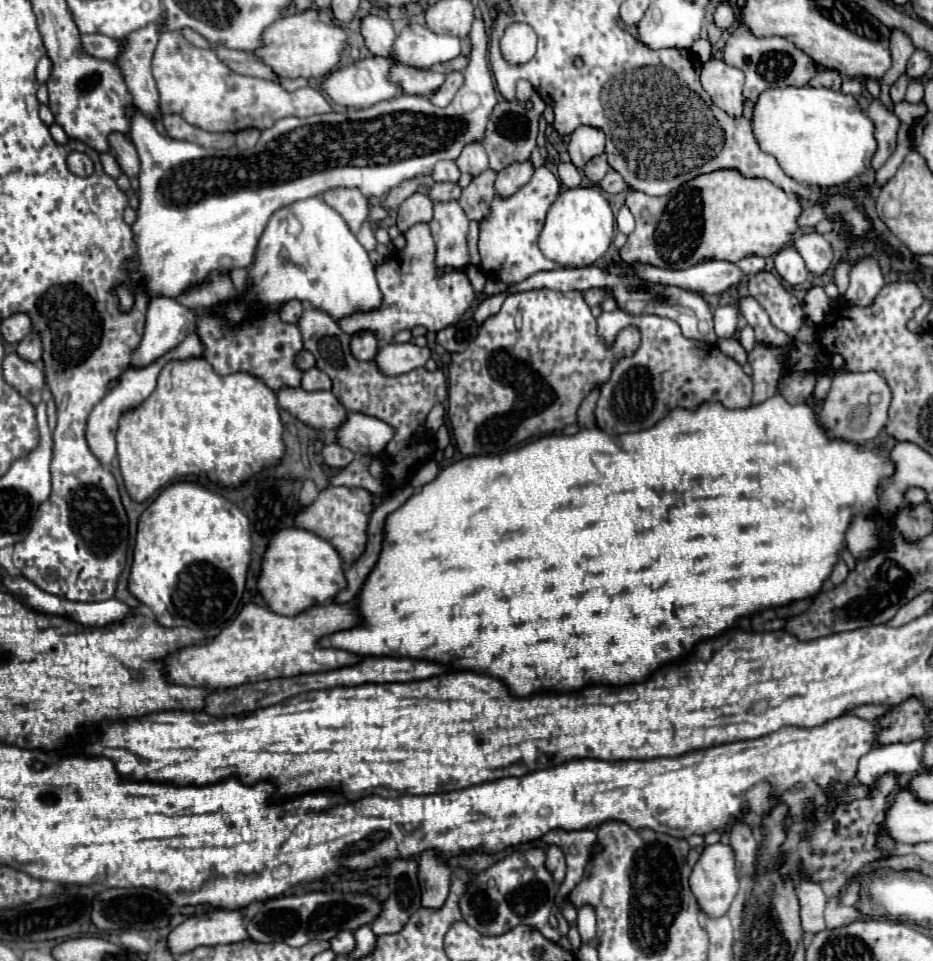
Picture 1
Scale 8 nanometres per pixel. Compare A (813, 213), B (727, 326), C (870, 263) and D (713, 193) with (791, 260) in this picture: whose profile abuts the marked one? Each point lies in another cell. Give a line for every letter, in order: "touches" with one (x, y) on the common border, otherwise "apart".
A: apart
B: apart
C: apart
D: touches (781, 249)

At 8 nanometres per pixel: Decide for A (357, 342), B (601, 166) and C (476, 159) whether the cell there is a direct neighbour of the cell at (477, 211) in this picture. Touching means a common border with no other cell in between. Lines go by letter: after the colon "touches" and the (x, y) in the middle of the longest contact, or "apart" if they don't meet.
A: apart
B: apart
C: touches (480, 171)

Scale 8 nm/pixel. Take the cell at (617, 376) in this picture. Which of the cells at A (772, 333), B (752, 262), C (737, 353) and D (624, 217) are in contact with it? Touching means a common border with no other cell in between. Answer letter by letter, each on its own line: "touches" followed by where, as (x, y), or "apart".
A: touches (752, 389)
B: apart
C: touches (728, 356)
D: apart

